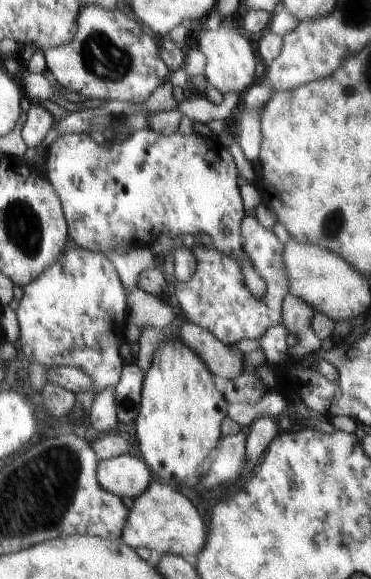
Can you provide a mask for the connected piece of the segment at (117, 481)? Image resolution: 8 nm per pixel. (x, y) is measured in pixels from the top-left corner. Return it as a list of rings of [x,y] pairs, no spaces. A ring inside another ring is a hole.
[[[122,454],[99,463],[101,486],[114,495],[135,498],[151,485],[150,468],[130,454]]]

